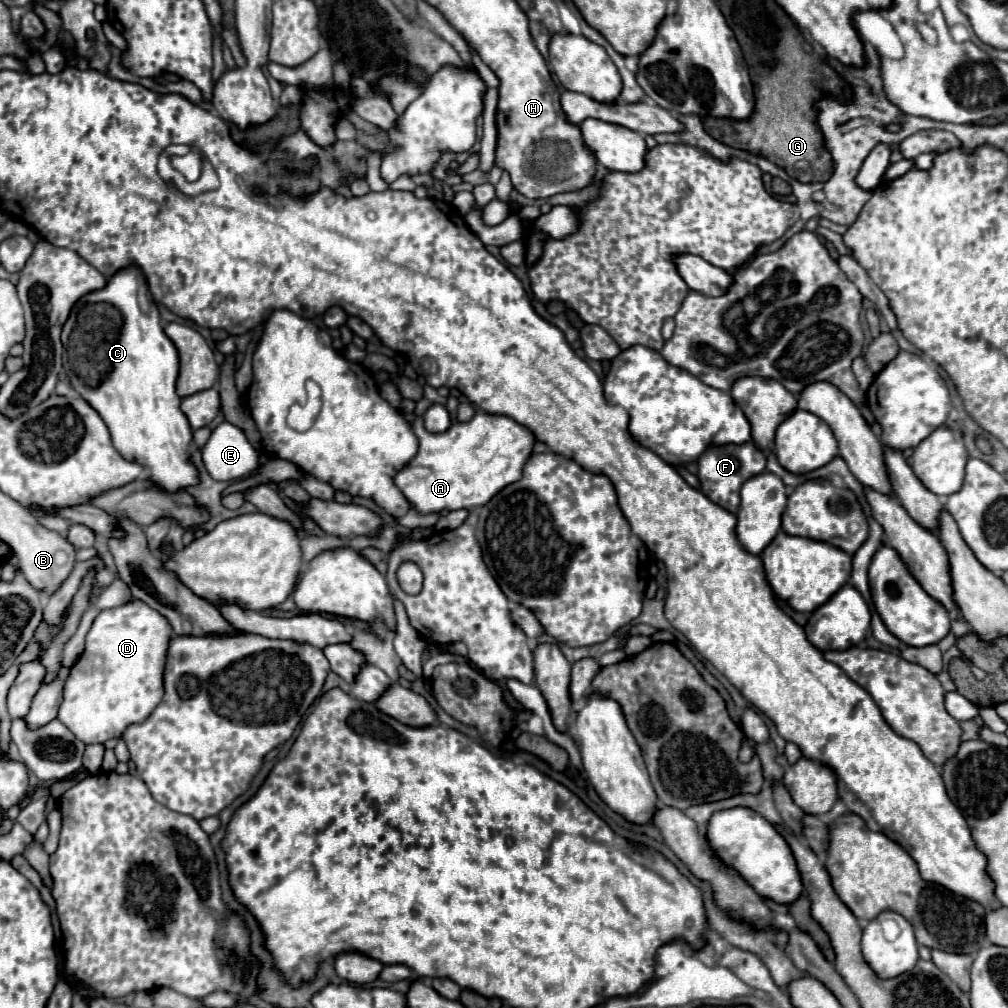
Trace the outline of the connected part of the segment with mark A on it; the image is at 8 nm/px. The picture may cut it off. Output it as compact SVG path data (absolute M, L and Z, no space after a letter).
M476 411L466 423L454 423L444 433L428 433L418 417L414 433L420 439L418 455L396 475L396 485L412 507L420 513L440 513L444 509L472 509L486 505L498 491L522 477L522 467L532 455L534 433L504 415Z

